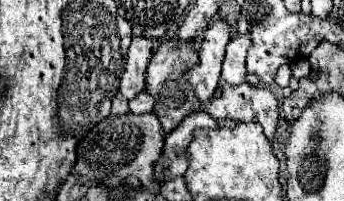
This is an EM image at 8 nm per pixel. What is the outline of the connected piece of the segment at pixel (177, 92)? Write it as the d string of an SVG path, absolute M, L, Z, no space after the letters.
M174 36L168 38L164 44L160 44L160 48L154 52L154 56L148 64L146 90L156 100L154 114L160 118L166 134L170 134L186 116L200 110L200 102L196 100L194 92L190 90L190 86L182 78L182 72L186 72L188 68L194 68L196 64L198 64L198 52L196 52L194 44L178 44L178 40L174 40Z

